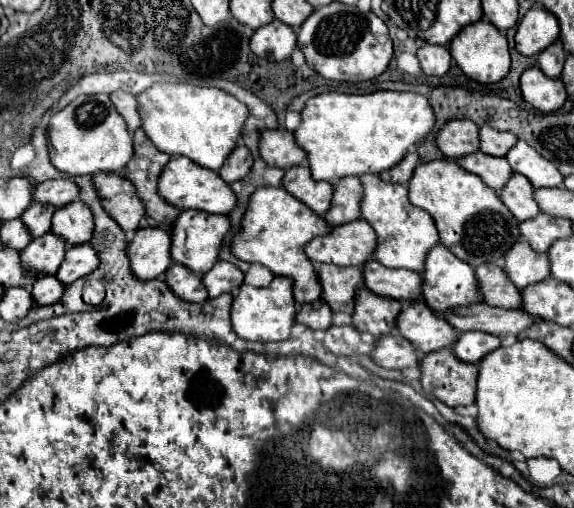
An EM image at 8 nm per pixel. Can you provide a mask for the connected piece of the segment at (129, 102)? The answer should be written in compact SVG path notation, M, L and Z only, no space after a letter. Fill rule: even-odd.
M116 91L110 95L112 103L116 105L116 109L122 113L122 117L128 121L128 129L136 131L142 125L140 113L138 113L138 99L132 93L126 91Z

